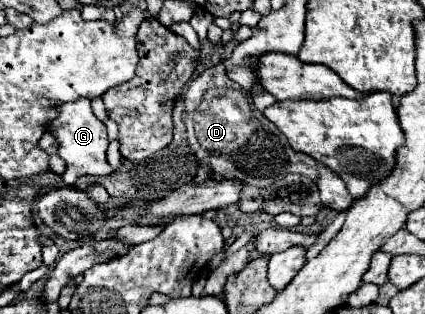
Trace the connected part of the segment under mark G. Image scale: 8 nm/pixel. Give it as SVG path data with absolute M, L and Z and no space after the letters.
M79 99L73 103L63 103L57 105L59 107L59 117L49 123L47 131L53 133L59 141L59 155L67 161L67 171L63 173L63 183L65 185L73 185L81 175L93 175L93 177L103 177L103 175L111 175L113 169L107 163L107 147L109 147L109 139L107 139L107 131L105 125L93 115L91 107L89 107L89 99Z

